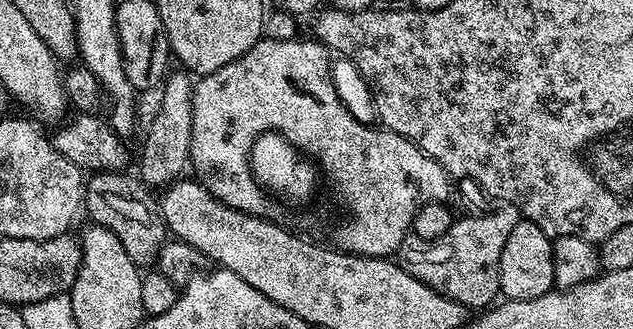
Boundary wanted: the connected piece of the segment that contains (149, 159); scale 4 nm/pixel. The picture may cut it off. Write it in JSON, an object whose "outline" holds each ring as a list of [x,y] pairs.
{"outline":[[[173,69],[168,72],[160,88],[161,100],[158,101],[157,112],[154,113],[153,120],[150,121],[149,128],[145,131],[145,144],[141,147],[139,178],[150,189],[164,189],[176,183],[186,174],[190,166],[194,86],[190,72],[184,69]]]}

